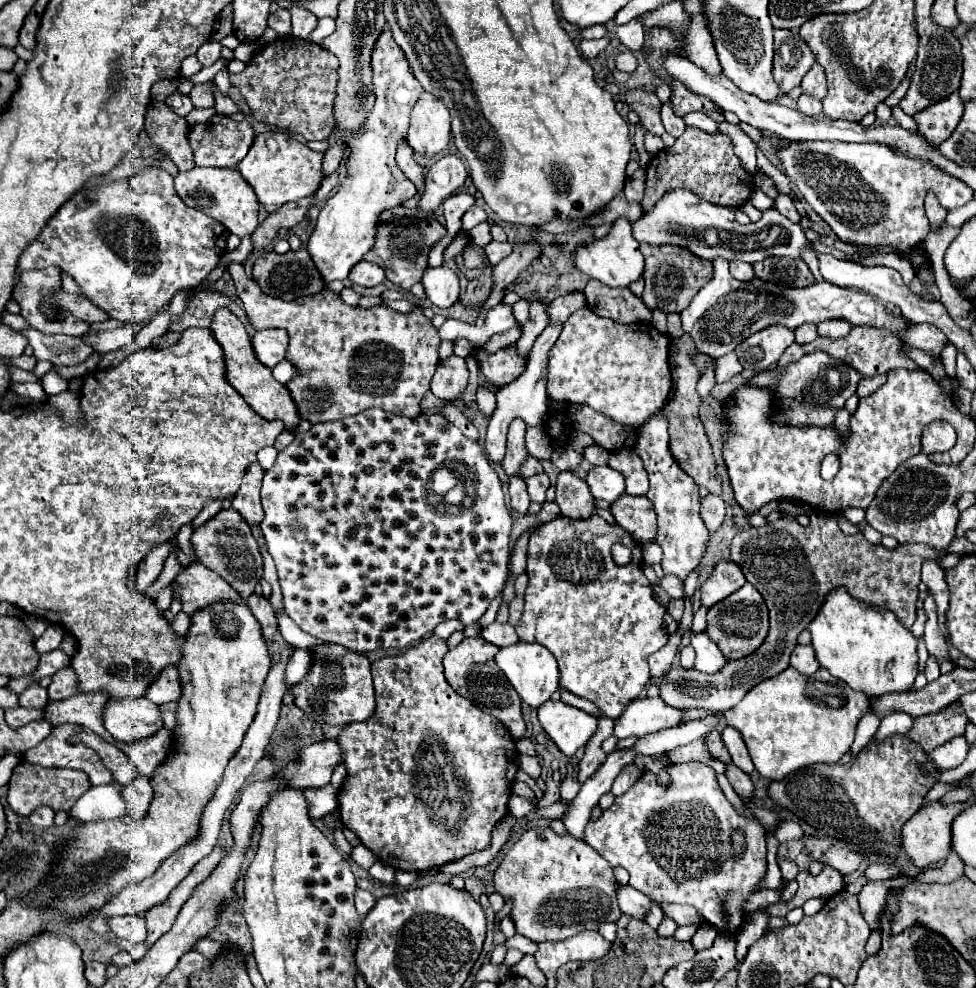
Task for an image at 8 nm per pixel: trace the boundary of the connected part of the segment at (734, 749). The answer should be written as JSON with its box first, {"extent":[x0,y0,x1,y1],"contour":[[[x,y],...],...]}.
{"extent":[722,727,754,773],"contour":[[[726,727],[722,731],[722,739],[724,739],[724,745],[726,745],[726,749],[728,749],[734,765],[740,767],[744,773],[754,771],[754,763],[752,763],[752,759],[748,755],[748,747],[746,747],[740,731],[736,731],[734,727]]]}

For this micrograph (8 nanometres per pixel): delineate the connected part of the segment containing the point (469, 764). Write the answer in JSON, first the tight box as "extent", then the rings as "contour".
{"extent":[338,635,518,871],"contour":[[[432,635],[432,637],[424,639],[420,645],[408,649],[404,655],[384,657],[384,659],[372,663],[372,677],[374,677],[374,691],[376,691],[376,713],[362,723],[350,723],[338,735],[338,743],[342,745],[342,751],[344,751],[342,753],[344,765],[348,771],[344,783],[338,791],[340,821],[344,823],[344,827],[354,831],[358,835],[358,839],[362,841],[362,845],[366,845],[384,865],[390,865],[400,871],[426,871],[426,869],[442,867],[450,861],[462,859],[468,853],[486,849],[490,845],[490,833],[492,833],[494,825],[508,811],[508,797],[510,797],[514,775],[518,771],[518,755],[516,755],[516,747],[514,747],[514,741],[512,741],[512,735],[508,733],[508,729],[496,717],[492,717],[490,713],[484,713],[472,701],[460,697],[448,685],[444,671],[442,671],[442,657],[446,655],[446,651],[448,651],[448,647],[446,647],[444,639],[438,639]]]}

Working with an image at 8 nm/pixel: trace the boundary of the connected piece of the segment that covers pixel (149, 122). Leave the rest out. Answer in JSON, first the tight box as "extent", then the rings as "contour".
{"extent":[146,101,194,171],"contour":[[[152,101],[146,115],[146,133],[152,143],[166,151],[180,171],[194,167],[194,153],[188,141],[188,123],[184,117],[178,117],[168,109],[166,103]]]}

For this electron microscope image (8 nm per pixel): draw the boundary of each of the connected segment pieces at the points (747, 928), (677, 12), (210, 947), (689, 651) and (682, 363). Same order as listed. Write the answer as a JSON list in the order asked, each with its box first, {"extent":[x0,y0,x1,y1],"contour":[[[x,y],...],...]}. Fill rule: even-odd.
[{"extent":[736,909,770,961],"contour":[[[756,909],[748,923],[744,923],[744,931],[740,931],[740,939],[736,939],[736,959],[742,961],[748,947],[754,945],[766,931],[768,931],[768,921],[770,915],[766,913],[766,909]]]},{"extent":[640,1,692,43],"contour":[[[672,1],[672,3],[660,5],[654,11],[642,13],[640,23],[644,23],[644,31],[650,31],[652,27],[660,27],[660,29],[664,27],[674,35],[678,43],[684,43],[688,35],[688,25],[692,23],[692,15],[684,9],[682,1]]]},{"extent":[194,937,224,961],"contour":[[[208,937],[198,939],[198,941],[196,941],[196,947],[194,947],[194,951],[206,955],[210,961],[212,961],[222,949],[224,949],[224,945],[222,945],[220,941],[212,941],[212,939],[208,939]]]},{"extent":[680,645,695,669],"contour":[[[691,645],[683,648],[680,651],[680,665],[684,669],[692,669],[695,662],[695,651]]]},{"extent":[668,335,722,495],"contour":[[[682,335],[676,339],[676,345],[670,353],[670,365],[672,367],[672,381],[674,381],[674,399],[668,401],[668,421],[670,421],[670,447],[674,459],[684,467],[684,471],[700,485],[706,487],[714,495],[722,495],[722,479],[716,471],[716,461],[712,455],[712,445],[704,433],[704,425],[698,419],[698,403],[700,397],[696,395],[696,383],[700,379],[698,369],[692,365],[692,355],[696,353],[696,347],[692,347],[692,339],[688,335]]]}]

